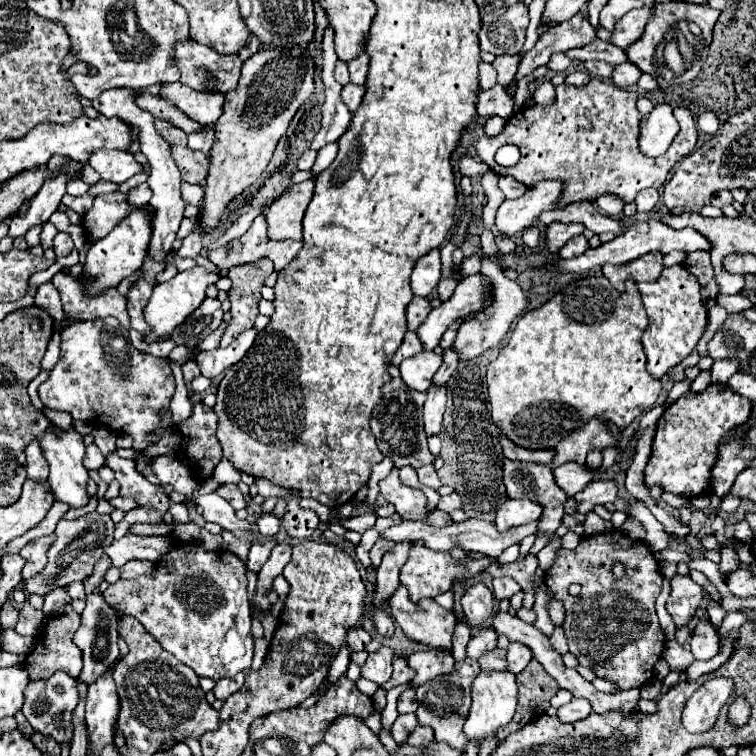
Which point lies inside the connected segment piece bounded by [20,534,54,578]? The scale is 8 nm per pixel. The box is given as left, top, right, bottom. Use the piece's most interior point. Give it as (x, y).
(34, 553)

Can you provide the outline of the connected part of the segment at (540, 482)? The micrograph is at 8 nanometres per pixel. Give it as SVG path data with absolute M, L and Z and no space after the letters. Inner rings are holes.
M504 458L502 480L504 480L504 486L506 486L508 498L528 498L528 500L534 500L534 502L538 502L538 504L544 506L542 518L538 520L538 536L548 536L548 534L556 532L556 528L562 522L564 504L566 504L568 496L556 484L550 466L546 466L546 464L532 464L532 462L514 462L514 460Z

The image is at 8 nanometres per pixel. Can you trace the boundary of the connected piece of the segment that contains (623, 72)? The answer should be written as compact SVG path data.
M622 62L618 66L614 66L614 72L612 72L612 82L618 86L618 88L628 88L628 86L634 86L636 80L640 78L640 70L630 64L630 62Z

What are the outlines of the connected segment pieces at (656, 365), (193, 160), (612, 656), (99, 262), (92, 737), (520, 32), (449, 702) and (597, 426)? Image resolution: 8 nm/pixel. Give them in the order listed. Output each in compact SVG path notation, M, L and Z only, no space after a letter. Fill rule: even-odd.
M676 264L664 268L656 282L640 282L638 290L650 318L650 324L642 334L642 346L648 356L646 368L654 378L662 378L672 366L680 364L694 350L704 334L706 308L700 298L700 284L696 276L692 276L684 266Z
M156 120L156 130L160 136L164 136L164 140L168 140L172 158L182 174L182 180L190 182L190 184L202 184L202 180L208 174L206 156L202 152L190 150L186 146L186 134L182 130L178 130L176 126L166 124L164 120Z
M612 530L612 532L598 534L598 536L584 536L574 550L560 548L556 552L554 564L546 570L544 584L548 586L552 598L560 600L564 604L562 628L566 634L568 650L578 658L580 666L594 670L594 674L598 678L610 680L618 690L642 688L646 682L650 682L654 678L654 664L662 656L666 636L658 624L658 616L654 610L654 602L662 588L660 564L654 558L654 554L650 552L650 548L646 546L646 542L626 536L622 530ZM616 562L626 564L624 578L616 578L610 572L610 566L614 566ZM572 582L582 586L582 592L576 598L568 594L568 586Z
M140 208L140 210L134 210L132 214L128 214L106 238L98 240L88 250L82 276L94 276L94 282L84 284L84 288L90 288L92 294L100 292L100 290L106 290L106 288L114 288L126 276L130 276L132 272L142 268L142 264L146 260L150 234L152 234L152 212L144 212Z
M106 672L94 684L88 686L88 700L86 700L88 740L90 748L94 748L96 754L114 740L114 724L118 708L120 704L112 672Z
M518 2L500 20L492 24L482 24L480 48L492 54L518 54L524 46L524 36L528 28L528 6Z
M466 658L462 664L458 664L456 672L444 674L440 678L434 678L422 686L416 688L416 698L418 698L418 710L416 710L416 718L420 726L430 726L434 730L434 738L438 742L448 742L454 748L464 750L468 744L468 738L464 736L464 720L468 716L468 708L470 708L470 684L474 680L474 676L480 672L480 666L476 660Z
M590 420L576 432L568 434L564 440L556 444L554 458L552 458L552 468L564 464L564 462L578 462L584 464L586 452L588 450L604 450L608 446L616 446L620 440L620 434L612 432L612 426L604 426L600 420Z

